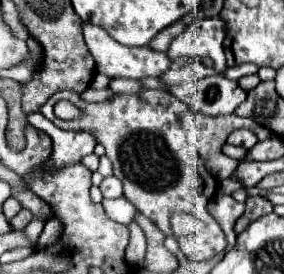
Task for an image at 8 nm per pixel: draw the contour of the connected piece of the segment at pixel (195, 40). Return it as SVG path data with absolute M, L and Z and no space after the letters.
M220 16L196 18L192 24L184 28L184 32L176 40L172 40L168 56L172 60L176 56L188 56L188 58L210 56L214 68L222 74L226 70L226 58L222 50L224 38L226 38L226 22Z

